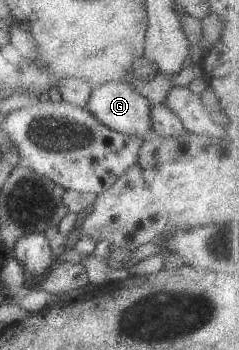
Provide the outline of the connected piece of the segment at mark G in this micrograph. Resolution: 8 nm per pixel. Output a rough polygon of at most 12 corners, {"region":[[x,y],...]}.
{"region":[[127,80],[92,88],[82,106],[108,129],[144,140],[150,104]]}

